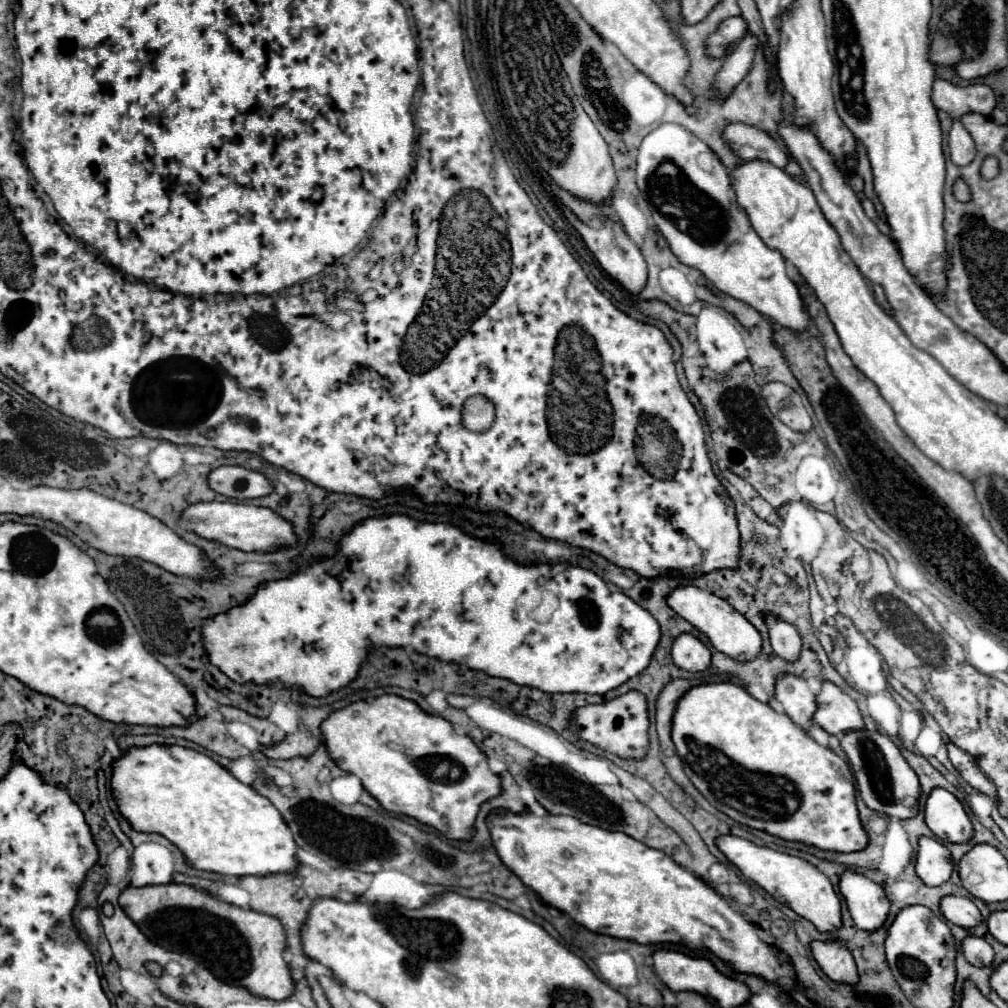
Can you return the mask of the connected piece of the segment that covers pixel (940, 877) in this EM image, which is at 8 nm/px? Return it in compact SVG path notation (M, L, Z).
M921 836L915 854L915 872L927 886L939 886L949 880L953 870L953 860L945 844L935 838Z

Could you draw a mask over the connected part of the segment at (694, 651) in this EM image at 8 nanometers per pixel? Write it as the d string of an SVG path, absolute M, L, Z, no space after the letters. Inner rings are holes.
M681 634L679 638L675 638L671 656L673 656L675 666L689 670L689 672L705 670L711 662L709 648L693 634Z

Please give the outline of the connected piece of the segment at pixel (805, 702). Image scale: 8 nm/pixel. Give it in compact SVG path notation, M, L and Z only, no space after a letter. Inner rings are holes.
M781 674L775 680L775 700L783 706L785 714L799 724L801 728L807 728L811 722L811 716L815 712L815 694L809 688L807 680L797 674Z

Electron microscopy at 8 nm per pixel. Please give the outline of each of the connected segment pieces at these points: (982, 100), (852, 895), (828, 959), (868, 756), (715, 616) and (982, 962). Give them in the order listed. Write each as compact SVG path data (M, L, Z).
M937 78L933 84L933 104L959 120L967 112L979 112L983 116L989 116L995 108L995 96L993 90L985 84L971 84L967 88L959 88L951 82Z
M845 870L839 878L839 892L845 898L845 904L857 928L873 932L885 922L889 900L885 896L885 890L867 876L855 870Z
M815 940L811 942L811 952L821 970L835 982L857 982L857 968L851 950L847 950L845 942L839 940Z
M851 730L843 734L841 748L845 750L851 770L855 772L855 782L859 788L859 794L863 802L877 812L895 816L895 818L911 818L917 814L917 798L919 798L919 780L917 774L911 770L911 766L901 756L899 748L893 744L893 740L881 732L871 730Z
M677 586L669 596L667 596L667 604L687 622L691 622L697 630L701 630L703 634L707 634L707 638L711 640L711 644L731 656L731 658L739 658L743 654L745 660L753 660L759 650L761 650L761 636L759 632L733 608L729 606L723 598L717 598L715 594L707 592L707 590L699 590L697 586Z
M965 936L961 942L961 952L973 966L989 966L993 962L993 948L979 936Z

